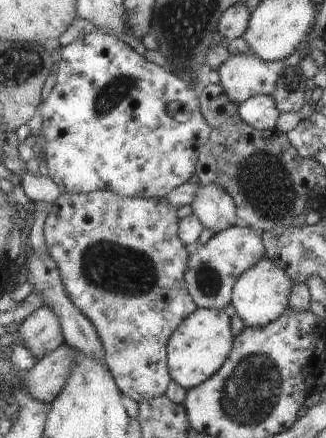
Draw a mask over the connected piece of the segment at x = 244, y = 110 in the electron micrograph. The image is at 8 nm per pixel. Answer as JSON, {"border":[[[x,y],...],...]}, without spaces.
{"border":[[[256,95],[238,105],[240,118],[258,130],[270,131],[276,127],[280,111],[270,95]]]}

